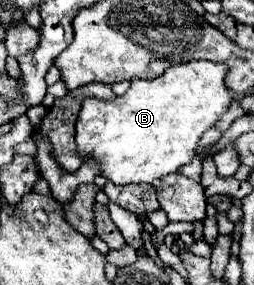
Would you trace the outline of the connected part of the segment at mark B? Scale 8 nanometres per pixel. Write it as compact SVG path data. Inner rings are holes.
M189 61L171 65L165 73L153 81L131 81L131 87L125 95L115 97L113 101L85 99L83 109L77 119L77 147L79 153L101 163L101 175L111 179L117 185L127 183L155 183L167 173L175 173L181 165L191 163L201 135L215 127L223 113L233 101L231 91L225 85L227 65L211 61Z

